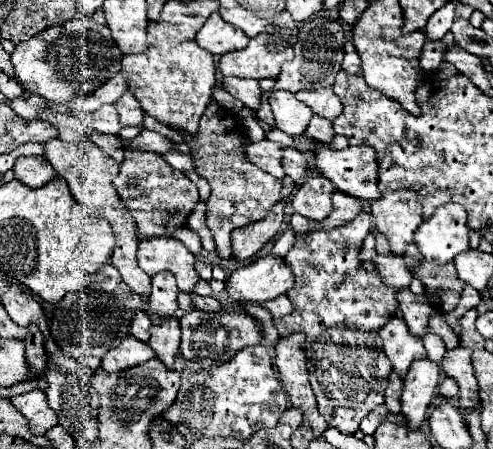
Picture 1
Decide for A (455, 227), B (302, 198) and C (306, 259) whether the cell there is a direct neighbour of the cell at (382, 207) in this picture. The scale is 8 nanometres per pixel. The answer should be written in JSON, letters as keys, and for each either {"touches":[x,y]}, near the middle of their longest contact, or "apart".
{"A":{"touches":[417,230]},"B":"apart","C":{"touches":[372,220]}}

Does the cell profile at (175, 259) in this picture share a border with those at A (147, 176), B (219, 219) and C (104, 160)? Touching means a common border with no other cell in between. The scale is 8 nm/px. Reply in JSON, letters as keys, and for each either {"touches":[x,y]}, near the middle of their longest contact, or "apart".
{"A":{"touches":[156,237]},"B":"apart","C":{"touches":[138,263]}}

